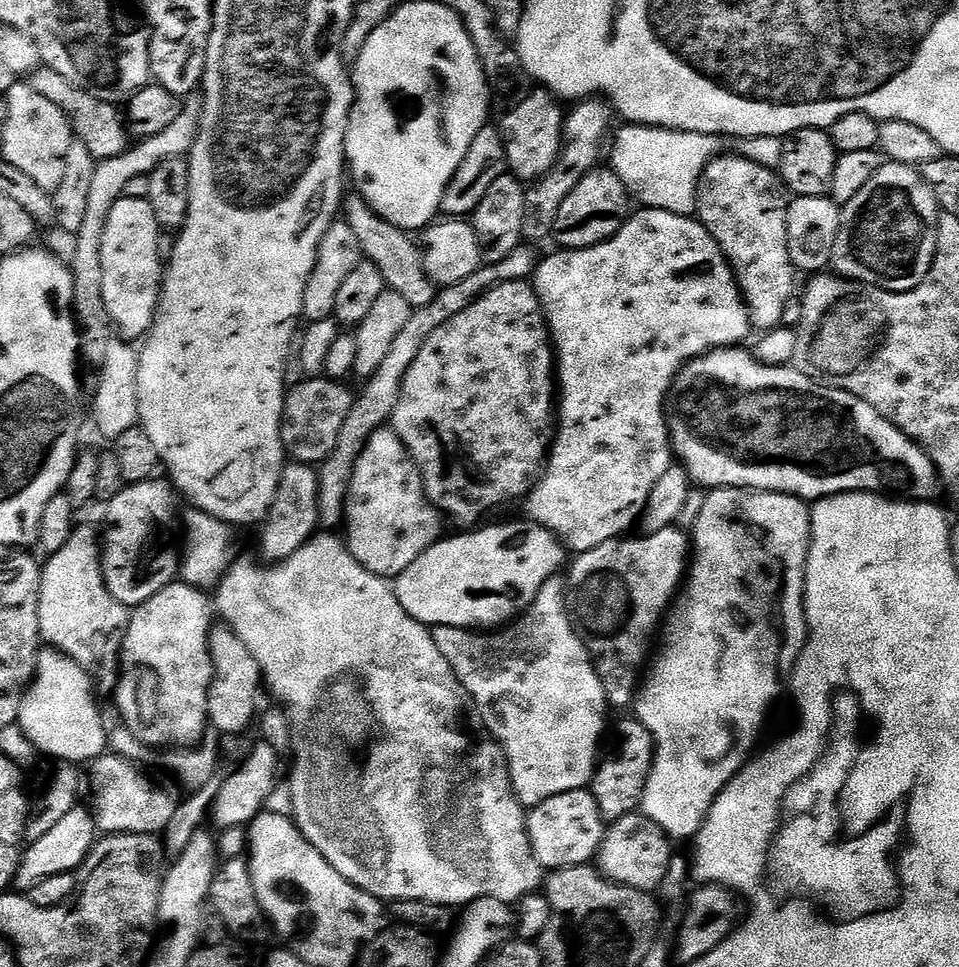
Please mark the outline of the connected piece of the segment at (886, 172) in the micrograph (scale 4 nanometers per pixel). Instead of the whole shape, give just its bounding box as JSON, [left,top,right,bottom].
[831,162,938,292]

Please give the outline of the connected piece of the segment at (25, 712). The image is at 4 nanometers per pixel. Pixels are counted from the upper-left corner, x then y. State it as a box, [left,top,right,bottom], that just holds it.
[20,650,108,766]

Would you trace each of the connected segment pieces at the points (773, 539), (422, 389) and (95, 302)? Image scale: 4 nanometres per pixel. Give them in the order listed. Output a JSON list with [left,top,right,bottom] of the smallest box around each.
[[634,488,812,841],[390,280,554,526],[70,91,203,366]]

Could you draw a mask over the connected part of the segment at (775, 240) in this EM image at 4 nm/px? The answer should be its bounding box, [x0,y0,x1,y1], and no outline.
[696,154,797,330]

